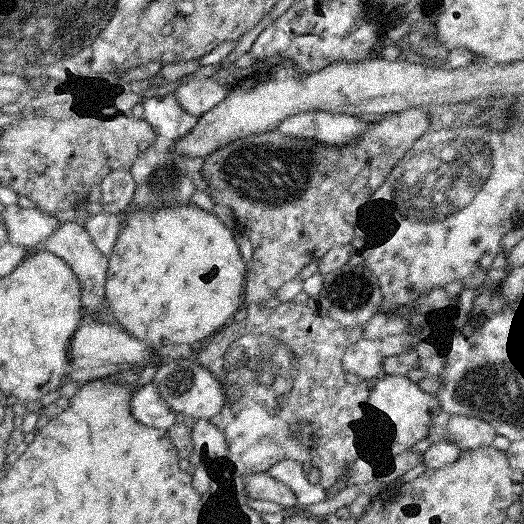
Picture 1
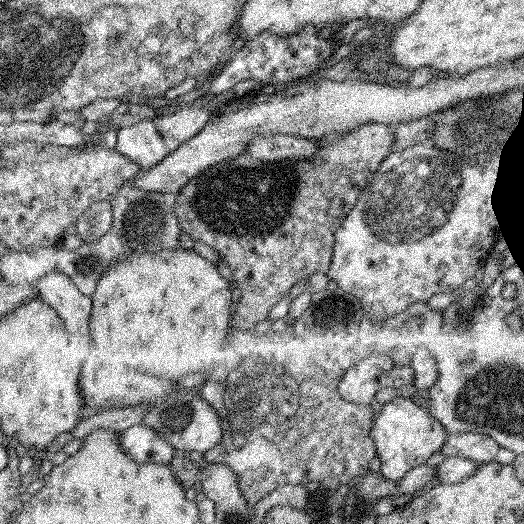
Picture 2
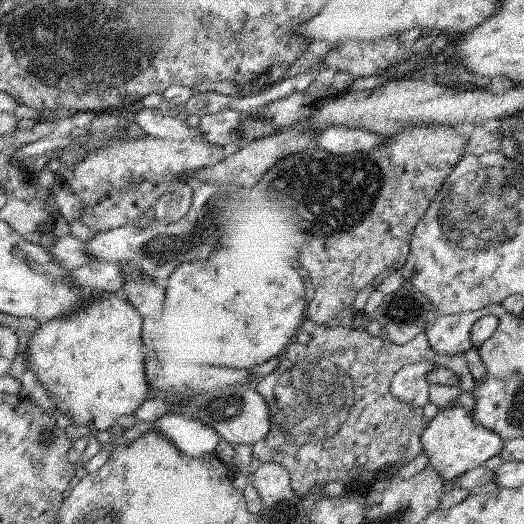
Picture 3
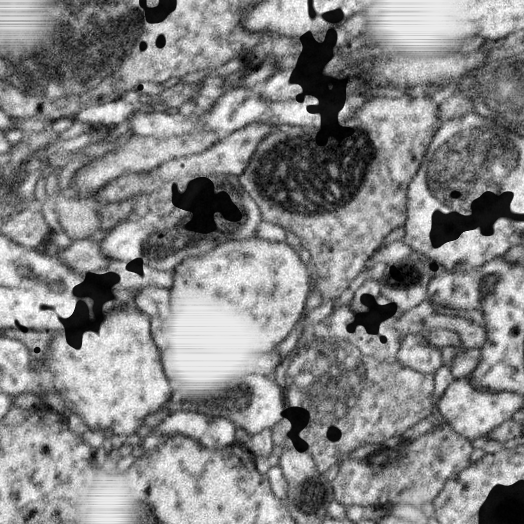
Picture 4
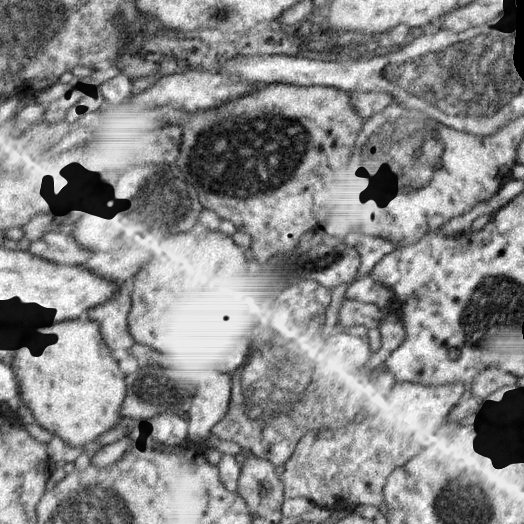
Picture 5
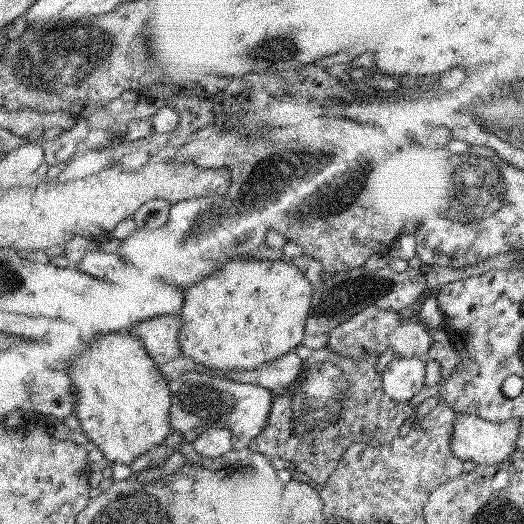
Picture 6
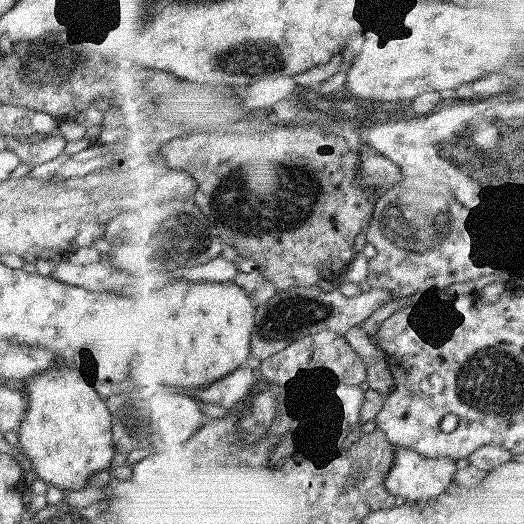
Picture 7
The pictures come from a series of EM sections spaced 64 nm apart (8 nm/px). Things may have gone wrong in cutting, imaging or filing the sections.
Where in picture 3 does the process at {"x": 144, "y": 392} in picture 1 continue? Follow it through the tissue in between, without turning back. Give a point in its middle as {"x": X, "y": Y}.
{"x": 194, "y": 438}

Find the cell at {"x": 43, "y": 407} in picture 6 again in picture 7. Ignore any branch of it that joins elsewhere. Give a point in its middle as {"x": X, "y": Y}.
{"x": 4, "y": 410}

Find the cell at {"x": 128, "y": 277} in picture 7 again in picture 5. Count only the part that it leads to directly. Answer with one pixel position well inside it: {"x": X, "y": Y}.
{"x": 61, "y": 249}

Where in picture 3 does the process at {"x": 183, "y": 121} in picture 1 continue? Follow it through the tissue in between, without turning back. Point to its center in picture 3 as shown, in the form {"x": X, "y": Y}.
{"x": 219, "y": 129}

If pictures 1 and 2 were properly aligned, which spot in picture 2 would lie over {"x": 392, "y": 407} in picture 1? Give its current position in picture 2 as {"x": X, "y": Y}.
{"x": 396, "y": 427}

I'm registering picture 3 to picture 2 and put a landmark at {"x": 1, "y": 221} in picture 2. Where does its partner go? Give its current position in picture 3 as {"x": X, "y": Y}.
{"x": 78, "y": 203}

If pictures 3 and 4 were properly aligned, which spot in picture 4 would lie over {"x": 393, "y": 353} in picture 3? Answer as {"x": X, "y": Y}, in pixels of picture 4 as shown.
{"x": 401, "y": 322}

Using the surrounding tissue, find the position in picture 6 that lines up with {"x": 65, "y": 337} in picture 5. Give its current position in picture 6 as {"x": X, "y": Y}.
{"x": 110, "y": 346}

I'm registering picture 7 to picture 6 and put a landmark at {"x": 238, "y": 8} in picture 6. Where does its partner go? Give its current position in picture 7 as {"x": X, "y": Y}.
{"x": 222, "y": 14}

